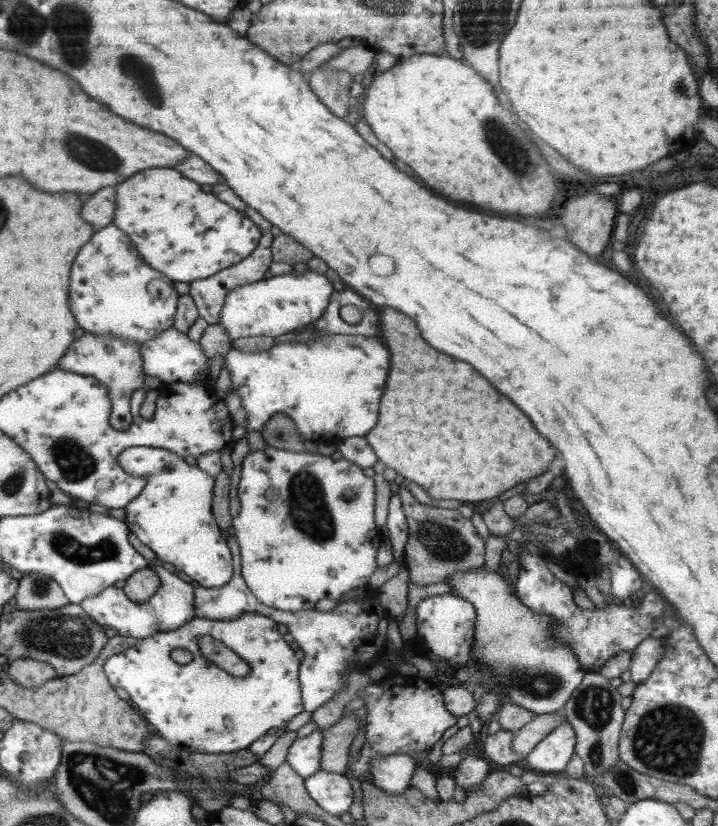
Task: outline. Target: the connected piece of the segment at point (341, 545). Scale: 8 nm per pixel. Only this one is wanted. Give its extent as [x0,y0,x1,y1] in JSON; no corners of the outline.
[232,447,384,612]

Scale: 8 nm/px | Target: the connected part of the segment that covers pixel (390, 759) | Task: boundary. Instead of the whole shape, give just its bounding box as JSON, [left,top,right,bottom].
[371,754,417,795]

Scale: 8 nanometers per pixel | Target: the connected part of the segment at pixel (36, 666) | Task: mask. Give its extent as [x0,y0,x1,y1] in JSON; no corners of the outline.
[8,658,58,688]

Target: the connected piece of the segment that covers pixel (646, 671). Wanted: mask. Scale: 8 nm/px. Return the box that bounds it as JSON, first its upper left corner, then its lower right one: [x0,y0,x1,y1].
[631,636,665,684]

